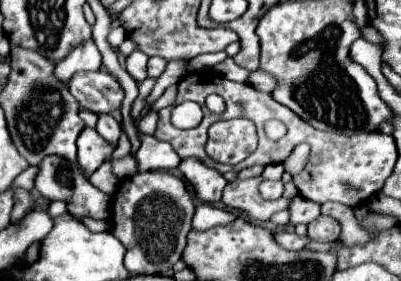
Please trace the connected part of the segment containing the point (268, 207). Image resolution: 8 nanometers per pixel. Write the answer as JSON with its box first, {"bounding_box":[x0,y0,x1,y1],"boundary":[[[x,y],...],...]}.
{"bounding_box":[223,175,293,221],"boundary":[[[259,175],[259,179],[249,177],[249,179],[235,179],[227,183],[223,191],[223,203],[233,209],[249,213],[249,217],[257,221],[269,221],[271,215],[275,215],[277,211],[289,209],[293,199],[287,199],[287,197],[279,197],[275,201],[263,201],[257,181],[259,183],[265,181],[265,177]]]}

